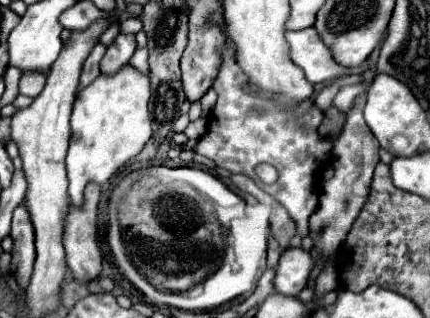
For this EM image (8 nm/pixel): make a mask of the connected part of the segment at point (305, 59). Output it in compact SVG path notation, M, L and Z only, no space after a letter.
M308 27L302 31L286 31L286 41L290 45L290 59L304 71L310 83L322 83L338 75L350 73L358 75L362 67L346 69L332 59L330 49L322 43L320 35Z

